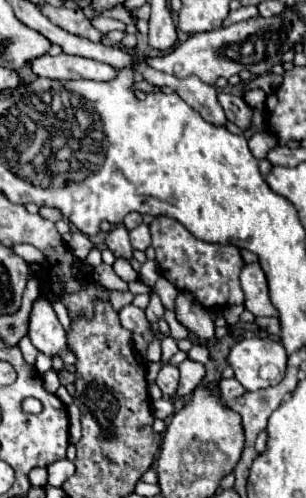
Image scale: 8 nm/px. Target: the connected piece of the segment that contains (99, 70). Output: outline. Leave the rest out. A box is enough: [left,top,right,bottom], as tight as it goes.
[31,55,115,81]

